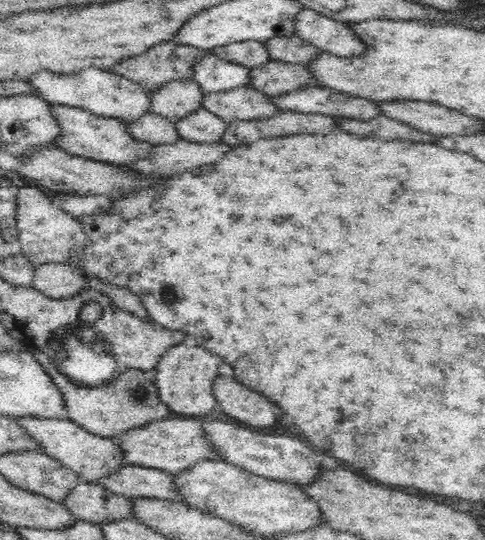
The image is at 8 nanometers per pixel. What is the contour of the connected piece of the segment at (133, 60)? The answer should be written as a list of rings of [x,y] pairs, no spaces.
[[[172,41],[163,42],[153,47],[147,48],[145,53],[140,53],[115,64],[109,70],[119,74],[135,83],[141,84],[145,90],[158,90],[164,83],[173,80],[192,79],[191,62],[201,57],[202,53],[212,53],[197,48],[190,48],[188,45],[177,45]]]

